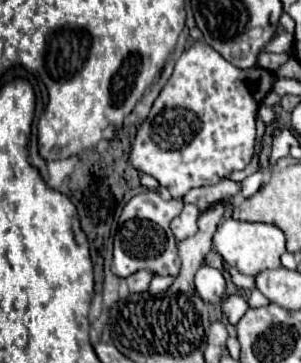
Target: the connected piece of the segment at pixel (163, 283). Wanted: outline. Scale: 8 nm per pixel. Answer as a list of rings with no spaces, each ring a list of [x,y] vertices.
[[[155,276],[149,286],[148,291],[153,295],[153,296],[160,296],[162,292],[165,292],[172,282],[175,280],[174,277],[172,276],[165,276],[165,277],[160,277],[160,276]]]

